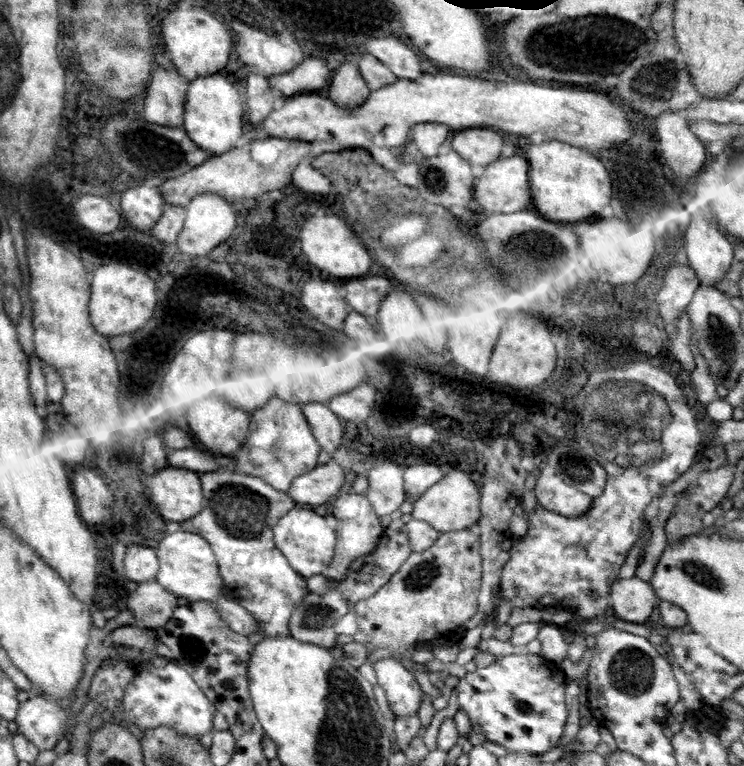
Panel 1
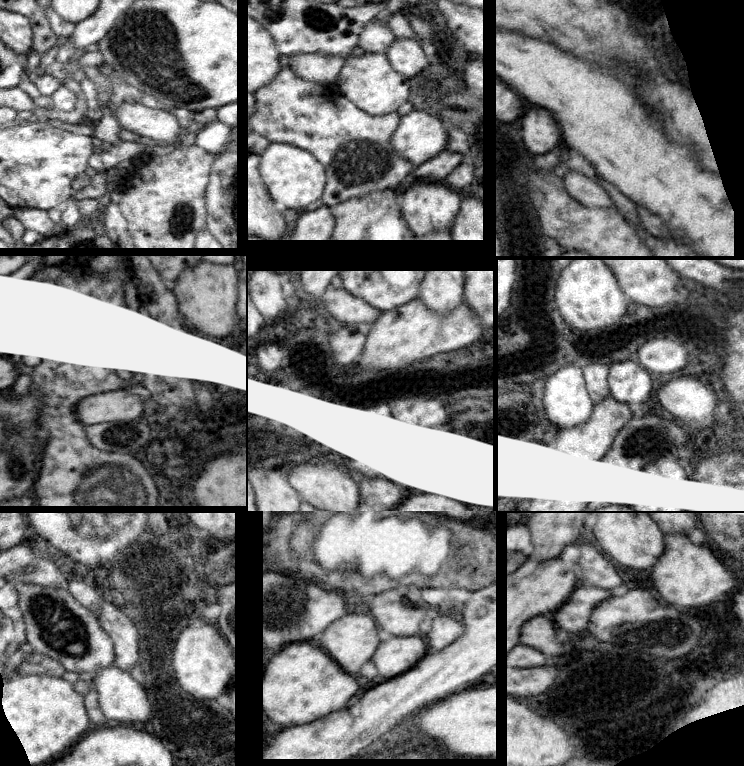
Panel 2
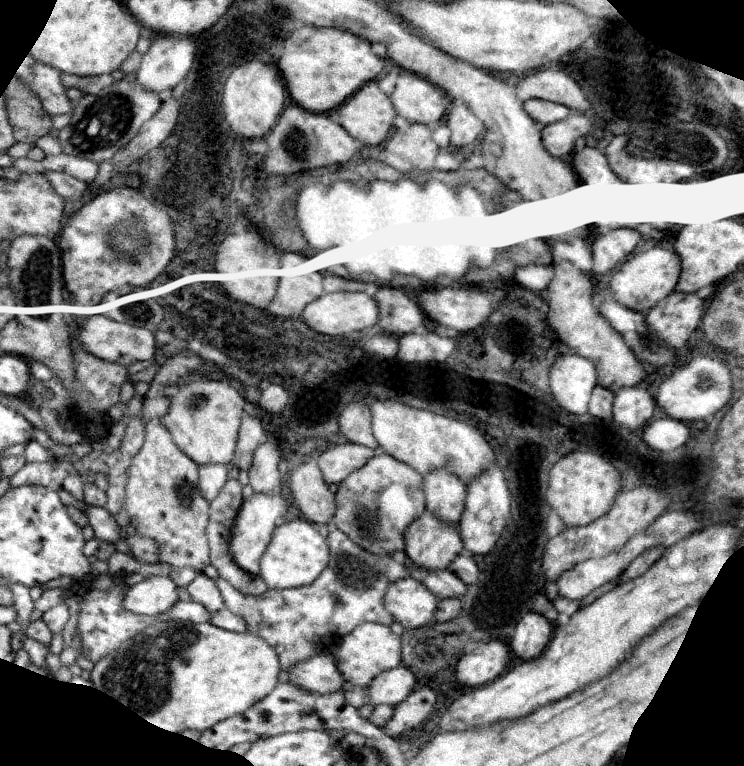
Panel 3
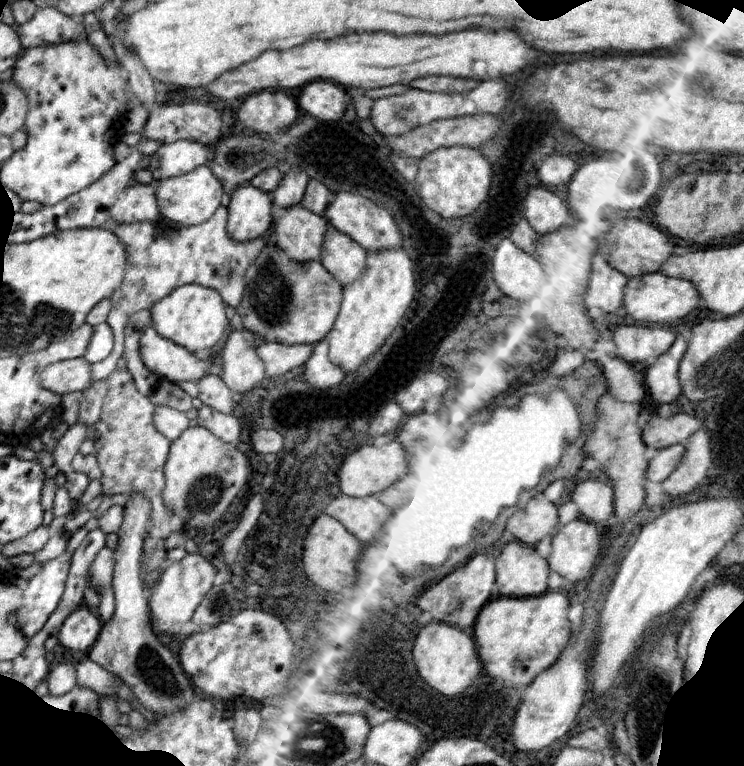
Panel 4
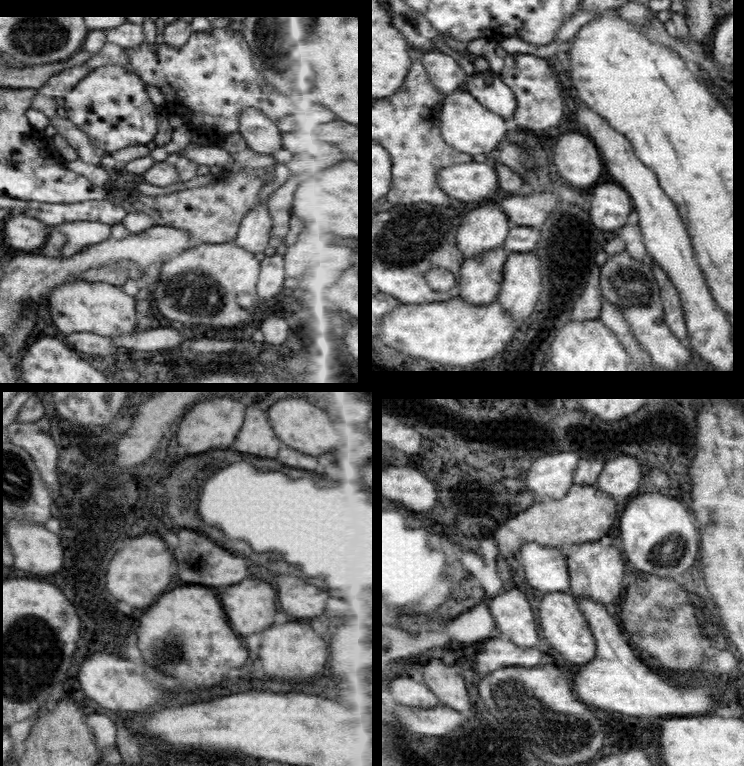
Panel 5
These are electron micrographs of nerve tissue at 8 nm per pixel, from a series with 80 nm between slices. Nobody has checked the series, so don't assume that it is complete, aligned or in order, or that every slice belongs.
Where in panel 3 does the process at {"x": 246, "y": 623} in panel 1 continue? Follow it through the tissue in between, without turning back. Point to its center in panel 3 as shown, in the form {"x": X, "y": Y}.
{"x": 319, "y": 674}

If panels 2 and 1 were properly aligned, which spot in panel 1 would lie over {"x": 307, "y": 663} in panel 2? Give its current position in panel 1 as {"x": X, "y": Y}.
{"x": 551, "y": 197}

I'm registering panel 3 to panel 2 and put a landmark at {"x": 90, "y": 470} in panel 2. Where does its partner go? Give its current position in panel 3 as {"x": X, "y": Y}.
{"x": 111, "y": 264}

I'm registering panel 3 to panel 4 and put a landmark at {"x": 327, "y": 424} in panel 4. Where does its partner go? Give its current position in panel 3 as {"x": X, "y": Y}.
{"x": 329, "y": 379}

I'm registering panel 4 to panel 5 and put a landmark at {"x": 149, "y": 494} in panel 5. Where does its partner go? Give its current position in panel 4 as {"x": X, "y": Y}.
{"x": 375, "y": 620}

